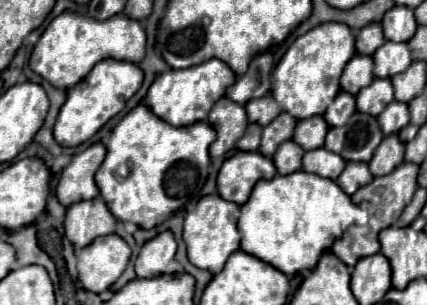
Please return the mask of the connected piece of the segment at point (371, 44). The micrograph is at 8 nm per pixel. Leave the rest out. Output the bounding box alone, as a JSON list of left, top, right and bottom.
[357,22,385,56]

